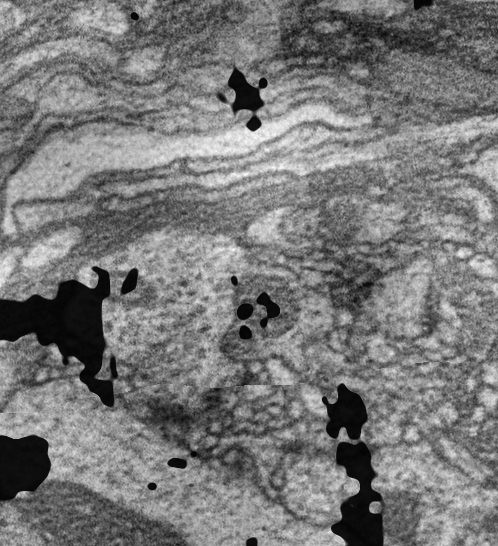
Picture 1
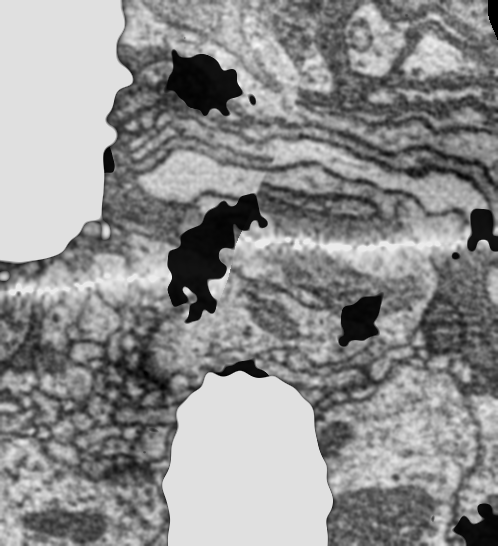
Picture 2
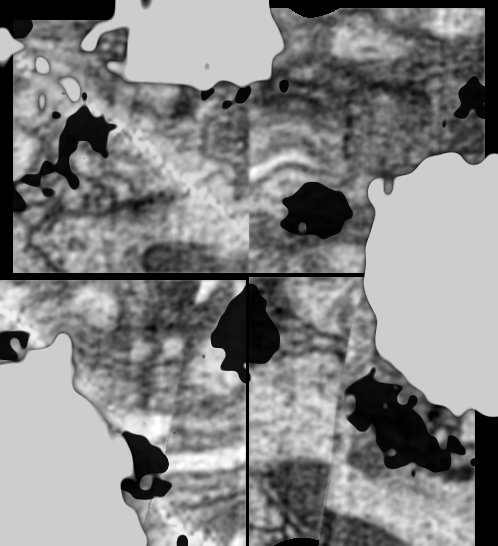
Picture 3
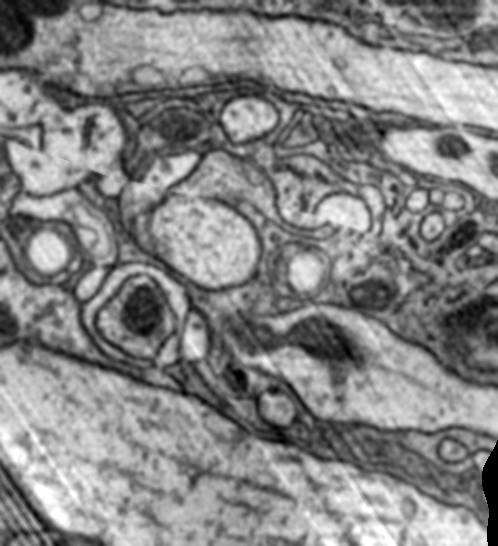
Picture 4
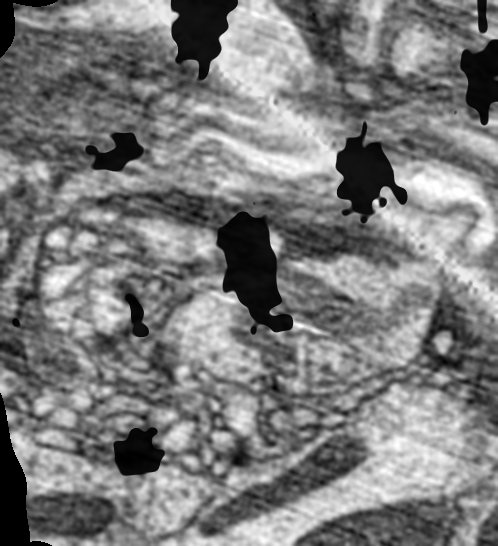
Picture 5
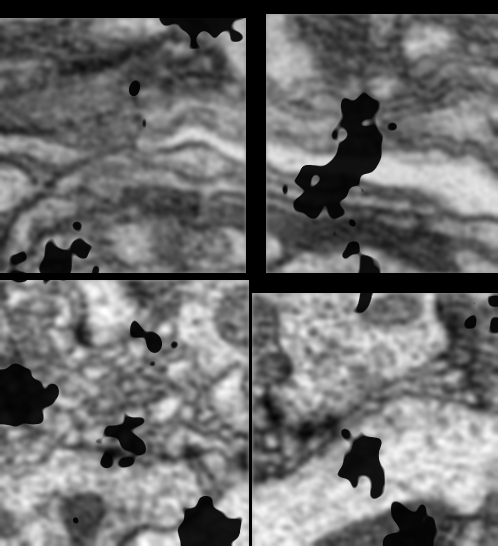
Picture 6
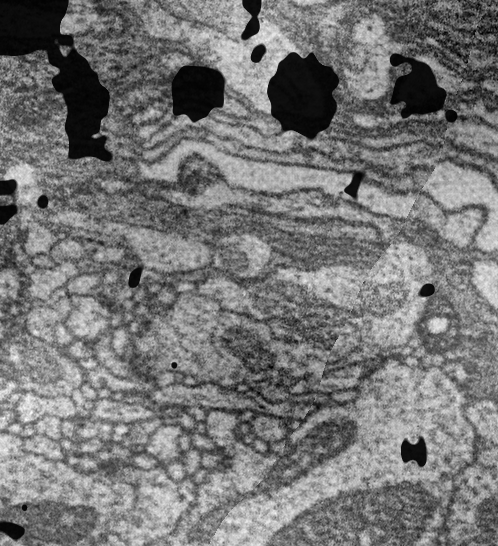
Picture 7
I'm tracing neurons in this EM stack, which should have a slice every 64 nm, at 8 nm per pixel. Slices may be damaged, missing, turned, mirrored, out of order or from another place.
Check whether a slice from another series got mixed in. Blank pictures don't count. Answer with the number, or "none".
4

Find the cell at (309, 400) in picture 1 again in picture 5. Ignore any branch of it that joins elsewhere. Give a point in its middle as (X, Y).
(158, 420)

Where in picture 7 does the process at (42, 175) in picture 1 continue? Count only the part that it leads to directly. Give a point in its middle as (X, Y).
(454, 187)

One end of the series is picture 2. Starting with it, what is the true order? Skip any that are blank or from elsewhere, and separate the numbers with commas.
2, 7, 5, 3, 6, 1

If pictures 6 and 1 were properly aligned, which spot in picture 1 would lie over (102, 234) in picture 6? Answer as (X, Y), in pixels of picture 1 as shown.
(405, 214)

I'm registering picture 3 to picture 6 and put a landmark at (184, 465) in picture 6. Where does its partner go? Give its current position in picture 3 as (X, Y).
(63, 218)

